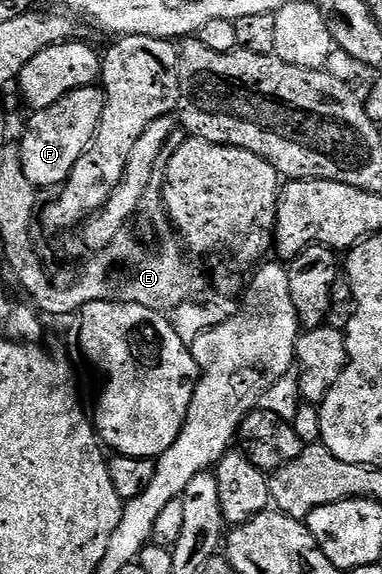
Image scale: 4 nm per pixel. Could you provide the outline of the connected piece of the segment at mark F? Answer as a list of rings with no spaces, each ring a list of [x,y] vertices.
[[[94,84],[84,86],[51,104],[51,108],[30,113],[29,123],[25,126],[25,135],[19,138],[21,148],[21,171],[23,176],[34,188],[41,186],[53,186],[60,188],[71,176],[71,168],[75,168],[75,163],[79,161],[79,156],[87,152],[87,148],[93,143],[93,137],[97,135],[97,129],[103,116],[103,104],[105,103],[105,92],[100,85]]]

